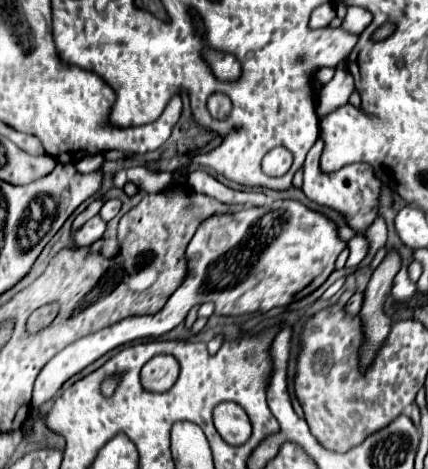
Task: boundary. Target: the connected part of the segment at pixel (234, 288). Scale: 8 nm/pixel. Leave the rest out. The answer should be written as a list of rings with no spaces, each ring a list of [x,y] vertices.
[[[285,199],[273,201],[269,207],[247,207],[239,213],[225,213],[225,215],[213,215],[207,221],[201,223],[197,233],[193,235],[189,247],[187,247],[187,277],[177,287],[177,291],[169,297],[167,305],[151,315],[151,317],[127,317],[119,323],[105,327],[103,331],[91,333],[83,339],[77,339],[69,347],[65,347],[61,353],[57,353],[37,375],[35,387],[33,387],[33,399],[31,399],[31,415],[35,417],[43,403],[53,399],[53,395],[61,389],[61,385],[71,379],[75,373],[83,371],[87,365],[97,361],[107,351],[125,345],[135,339],[143,337],[159,337],[173,327],[177,327],[187,313],[203,303],[213,303],[217,315],[243,315],[243,313],[255,313],[255,311],[271,311],[273,307],[285,307],[293,299],[313,293],[317,287],[323,285],[323,281],[329,277],[329,273],[335,269],[337,255],[347,247],[347,241],[339,237],[339,227],[325,215],[297,215],[297,207],[285,207]]]

